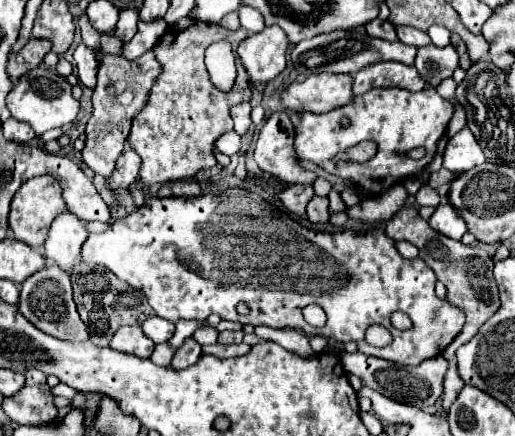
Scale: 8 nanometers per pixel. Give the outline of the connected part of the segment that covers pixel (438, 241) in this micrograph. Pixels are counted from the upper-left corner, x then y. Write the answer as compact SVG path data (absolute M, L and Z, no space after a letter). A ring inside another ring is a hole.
M403 207L393 219L387 221L385 233L395 239L395 241L409 241L419 249L419 257L435 271L437 279L447 287L447 301L455 303L457 307L461 307L467 315L467 321L463 325L463 331L453 339L453 343L441 353L447 361L455 357L455 351L467 343L477 331L479 327L499 309L499 289L497 283L493 279L493 261L487 255L485 249L481 247L471 247L471 245L463 245L461 241L449 239L447 235L435 231L425 219L421 219L417 215L415 207Z

